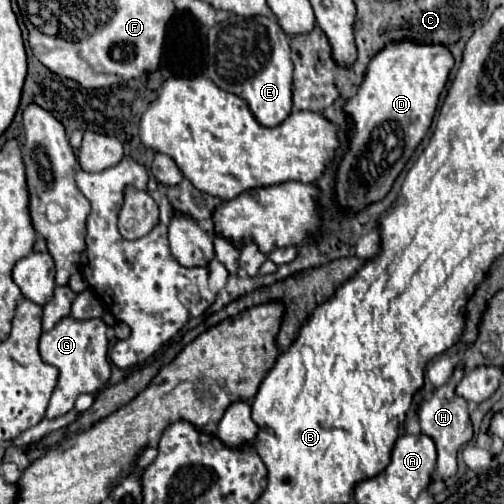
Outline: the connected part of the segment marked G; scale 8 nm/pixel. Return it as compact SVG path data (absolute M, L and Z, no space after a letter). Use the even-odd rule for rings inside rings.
M72 316L62 318L52 330L40 336L40 356L44 362L60 370L58 384L52 392L46 418L56 418L74 408L74 400L80 394L98 394L110 380L110 362L108 362L108 326L100 318L76 320ZM96 372L100 376L96 376Z

